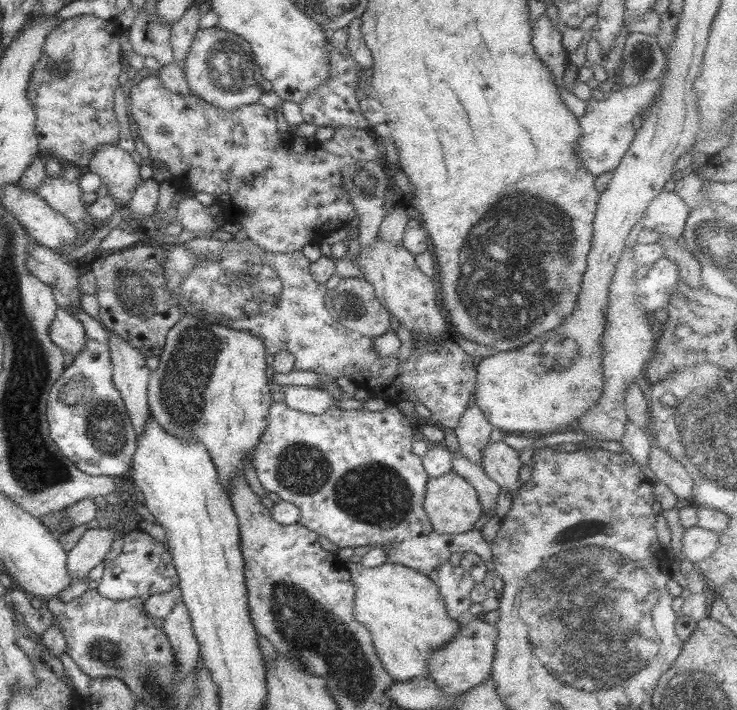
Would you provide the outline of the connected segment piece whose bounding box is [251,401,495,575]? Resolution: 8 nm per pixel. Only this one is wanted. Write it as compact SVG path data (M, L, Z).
M283 401L272 404L269 424L264 435L253 449L251 461L258 480L267 492L278 494L281 500L291 502L300 509L299 524L326 537L339 549L372 546L382 548L390 564L413 568L423 575L449 561L454 552L474 552L480 556L487 570L495 575L491 543L478 530L470 530L454 537L437 534L423 507L428 473L423 468L422 457L412 453L412 443L418 436L414 423L395 406L382 412L340 410L330 408L320 415L307 414L289 408Z

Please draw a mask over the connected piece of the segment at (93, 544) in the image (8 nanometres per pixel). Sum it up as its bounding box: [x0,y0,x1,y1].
[68,529,118,581]

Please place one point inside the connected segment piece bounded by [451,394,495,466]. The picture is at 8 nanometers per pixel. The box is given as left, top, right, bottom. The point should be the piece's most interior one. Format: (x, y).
(473, 432)

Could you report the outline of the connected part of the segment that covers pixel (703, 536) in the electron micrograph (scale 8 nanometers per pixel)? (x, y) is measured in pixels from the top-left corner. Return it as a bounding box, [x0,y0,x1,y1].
[682,525,719,565]

